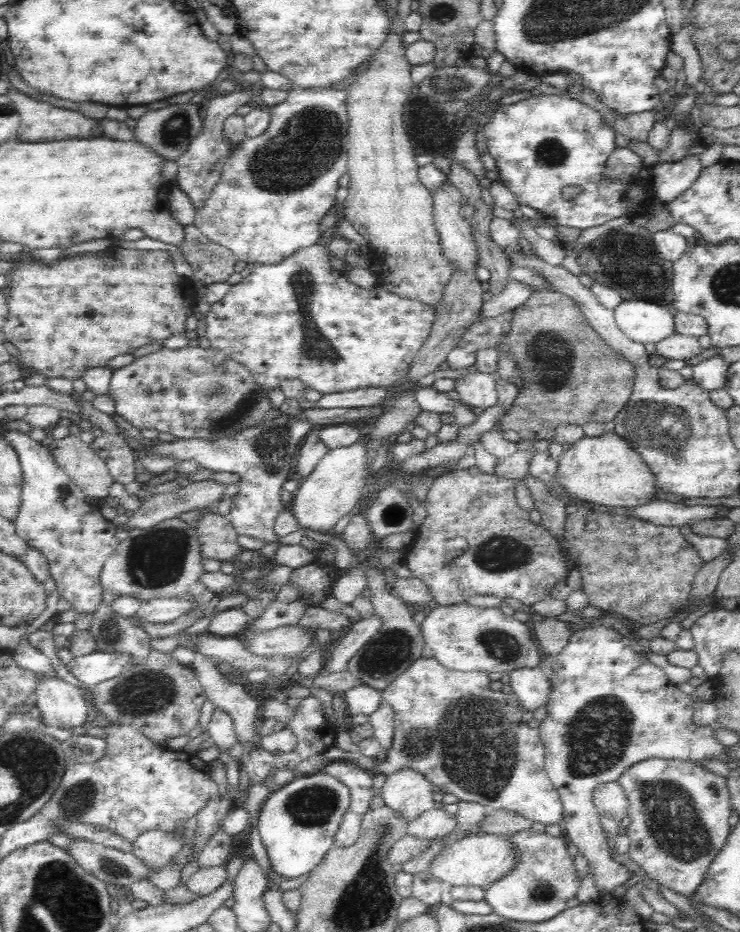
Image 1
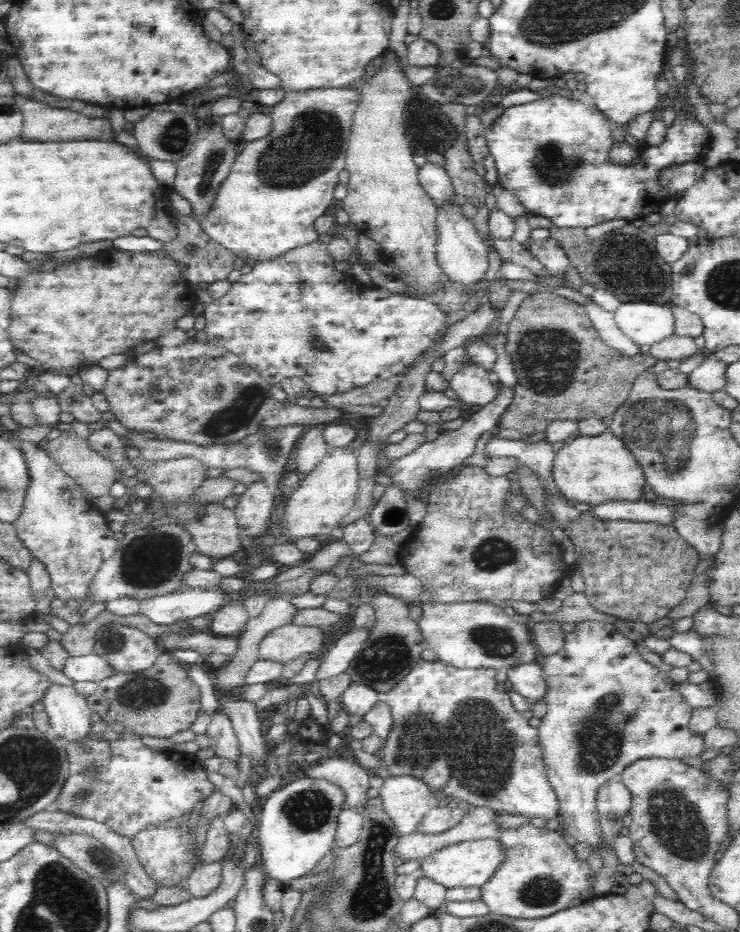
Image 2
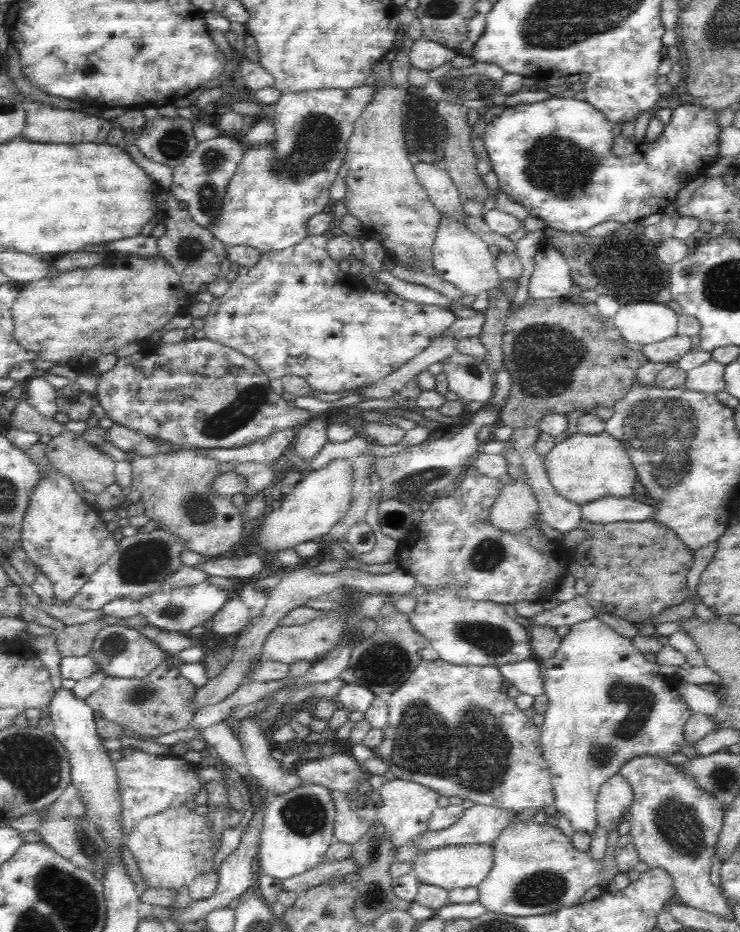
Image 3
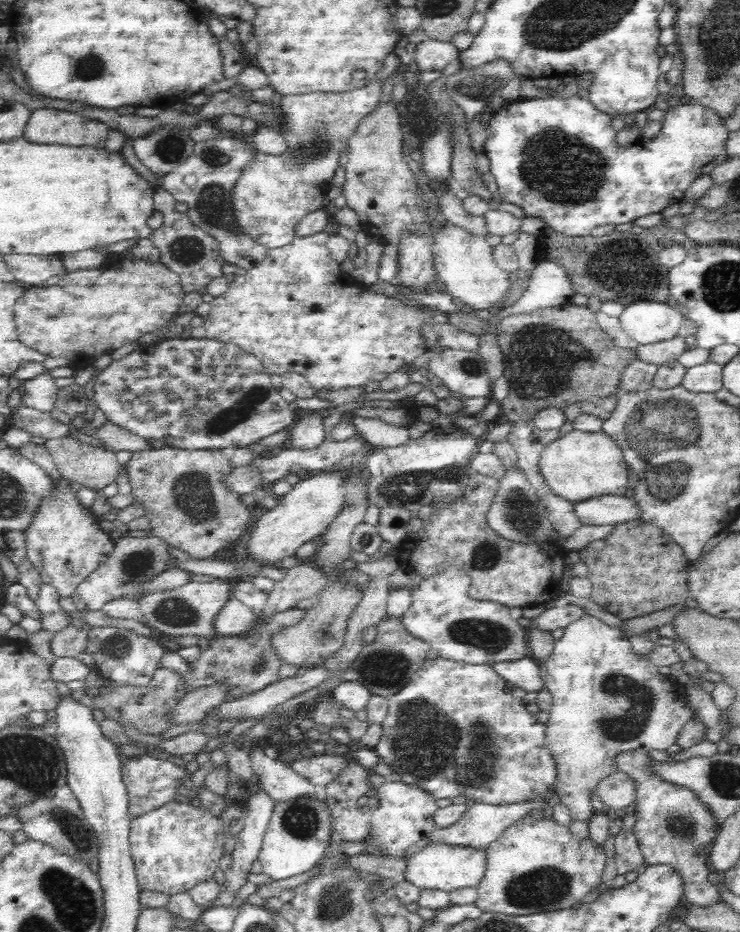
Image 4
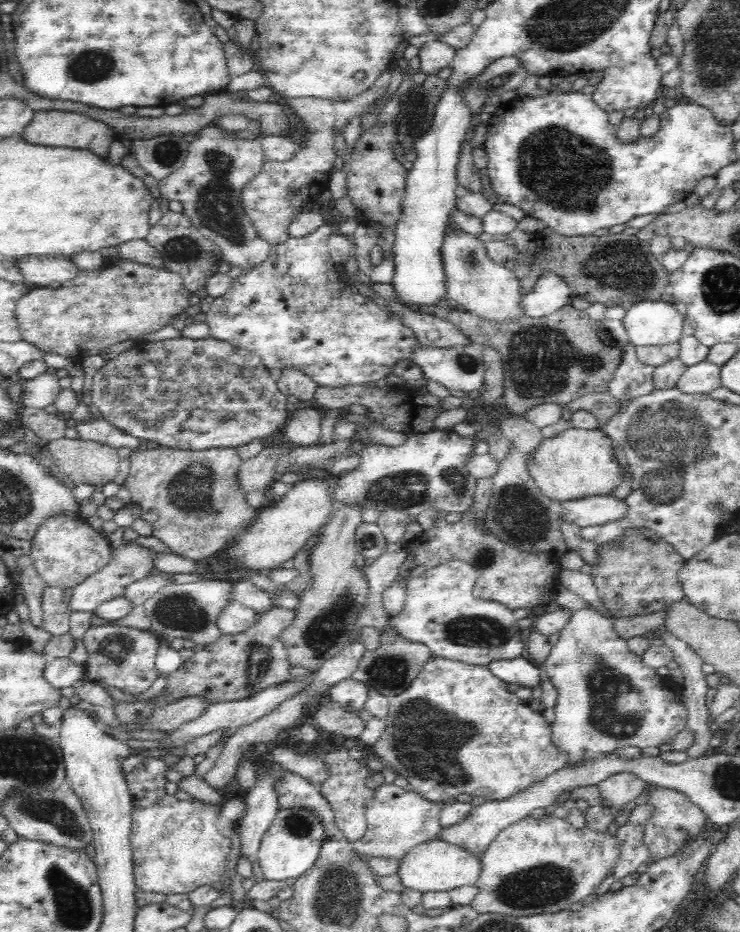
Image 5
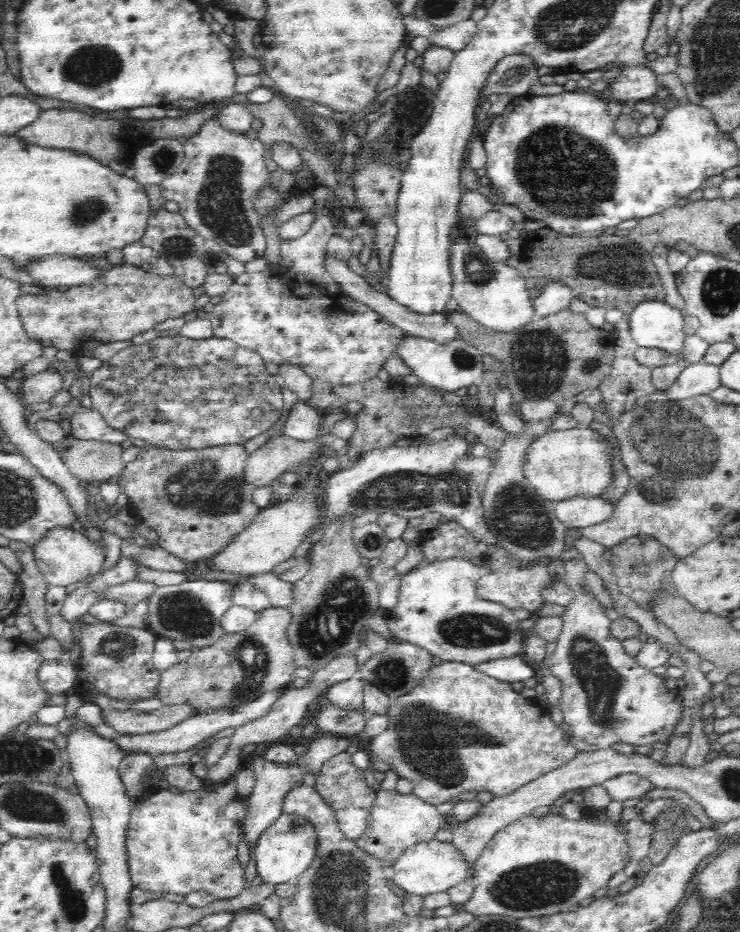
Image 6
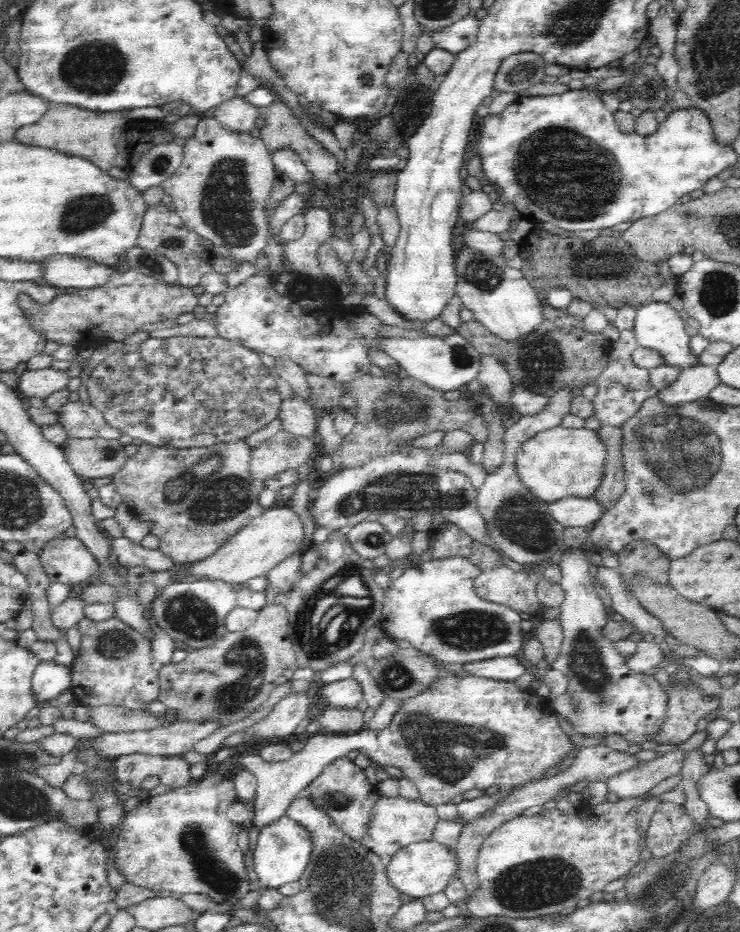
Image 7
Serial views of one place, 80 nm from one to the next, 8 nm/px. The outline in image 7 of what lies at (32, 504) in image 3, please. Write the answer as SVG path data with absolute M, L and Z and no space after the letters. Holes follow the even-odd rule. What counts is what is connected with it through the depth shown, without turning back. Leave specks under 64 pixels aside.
M66 533L60 537L52 535L52 538L49 536L44 538L44 546L37 556L50 583L58 582L72 586L99 571L100 563L96 561L96 557L86 548L86 545L77 536L66 536Z

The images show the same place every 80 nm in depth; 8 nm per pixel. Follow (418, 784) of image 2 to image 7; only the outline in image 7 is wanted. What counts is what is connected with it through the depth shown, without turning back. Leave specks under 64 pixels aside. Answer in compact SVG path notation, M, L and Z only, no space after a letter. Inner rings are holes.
M379 796L373 807L367 832L359 842L362 847L366 847L380 857L384 866L387 867L392 857L404 847L416 842L433 840L434 830L440 820L436 808L428 806L420 800L408 800L400 796L394 796L394 798Z

